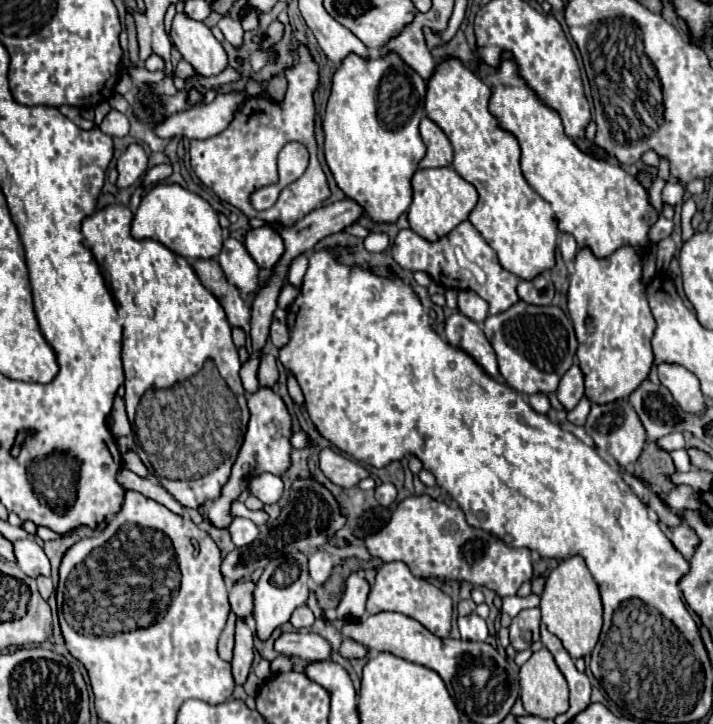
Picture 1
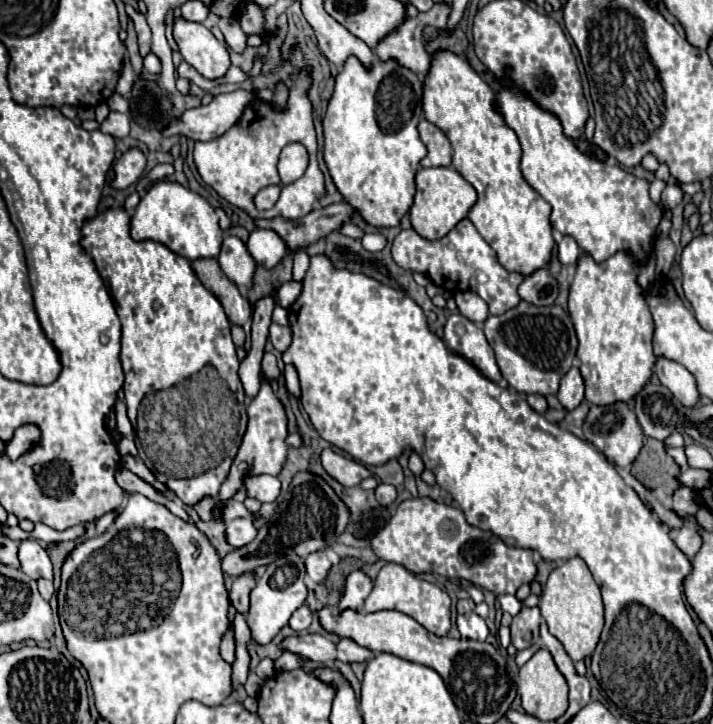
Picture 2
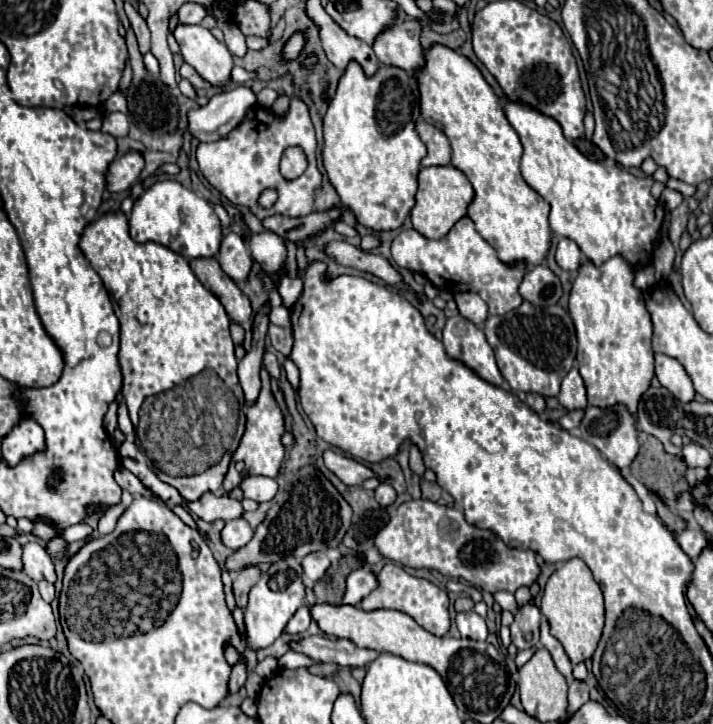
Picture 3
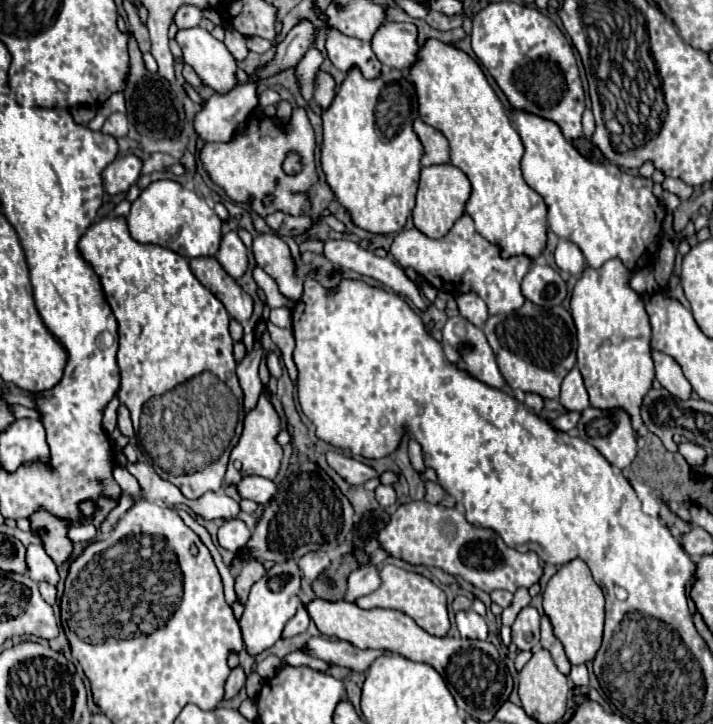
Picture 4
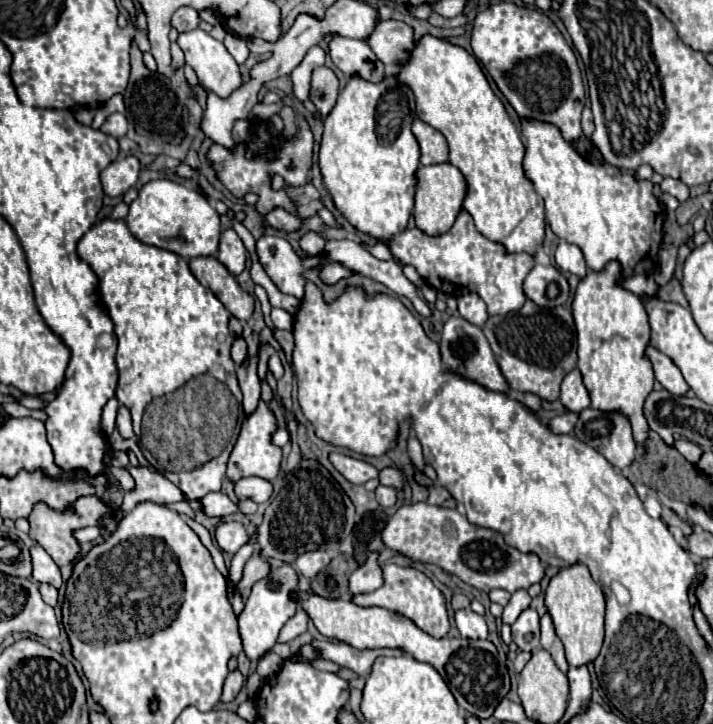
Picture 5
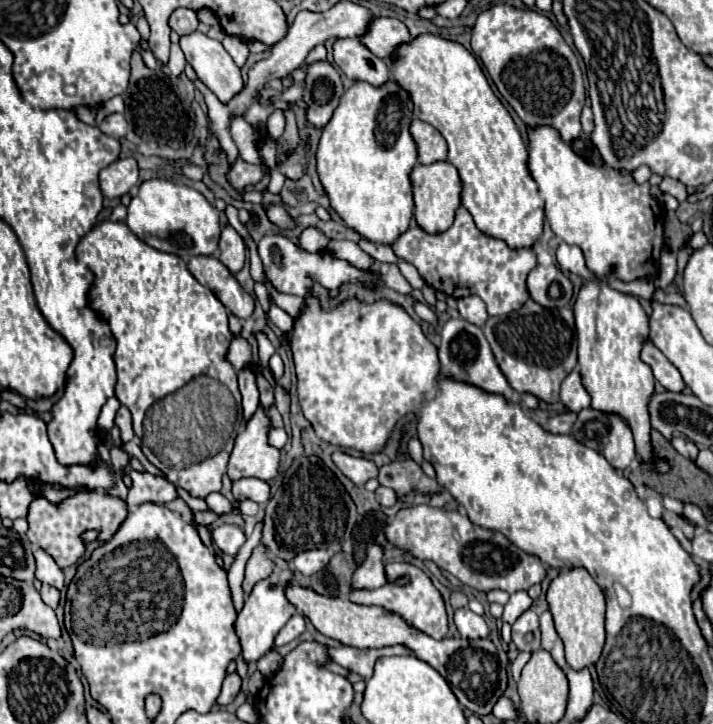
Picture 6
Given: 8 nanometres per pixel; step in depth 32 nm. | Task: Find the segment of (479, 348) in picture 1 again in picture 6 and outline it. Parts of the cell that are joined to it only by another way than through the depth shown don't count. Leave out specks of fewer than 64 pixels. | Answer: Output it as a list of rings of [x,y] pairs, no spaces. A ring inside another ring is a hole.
[[[450,318],[444,328],[442,328],[442,344],[438,348],[438,356],[440,356],[440,364],[442,364],[442,376],[454,378],[454,380],[462,380],[468,384],[474,384],[486,392],[494,392],[494,394],[502,394],[504,398],[512,398],[512,388],[508,384],[508,380],[504,378],[504,374],[500,372],[494,354],[488,346],[488,340],[484,336],[484,332],[466,322],[464,318]]]

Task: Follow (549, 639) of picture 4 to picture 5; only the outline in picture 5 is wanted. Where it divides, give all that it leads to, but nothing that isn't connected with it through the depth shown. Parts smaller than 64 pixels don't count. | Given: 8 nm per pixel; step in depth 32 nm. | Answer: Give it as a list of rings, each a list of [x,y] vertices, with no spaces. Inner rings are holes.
[[[548,614],[540,617],[540,643],[544,650],[548,650],[552,654],[556,666],[562,672],[568,672],[568,662],[566,662],[566,656],[564,656],[564,646],[560,642],[560,638],[556,636],[554,626],[552,626],[552,618]]]

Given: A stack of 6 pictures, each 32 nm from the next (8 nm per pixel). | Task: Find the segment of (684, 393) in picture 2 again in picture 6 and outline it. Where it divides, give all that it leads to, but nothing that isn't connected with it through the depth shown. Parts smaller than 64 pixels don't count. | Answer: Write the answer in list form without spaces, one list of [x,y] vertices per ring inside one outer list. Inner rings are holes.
[[[648,340],[644,344],[642,350],[642,360],[648,362],[648,366],[652,368],[656,380],[670,392],[684,392],[686,390],[686,382],[682,380],[678,368]]]

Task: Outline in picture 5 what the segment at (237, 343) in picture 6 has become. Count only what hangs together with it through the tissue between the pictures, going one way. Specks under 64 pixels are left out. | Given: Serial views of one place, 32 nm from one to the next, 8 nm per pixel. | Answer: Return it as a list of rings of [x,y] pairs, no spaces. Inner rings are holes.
[[[242,338],[234,340],[234,344],[232,344],[232,360],[236,362],[236,366],[240,366],[246,358],[248,358],[248,348],[246,348],[246,342],[244,342]]]

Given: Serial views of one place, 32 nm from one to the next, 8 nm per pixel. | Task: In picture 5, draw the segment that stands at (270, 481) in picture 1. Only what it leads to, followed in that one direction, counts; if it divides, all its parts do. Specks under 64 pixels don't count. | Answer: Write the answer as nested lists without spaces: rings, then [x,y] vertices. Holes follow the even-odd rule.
[[[256,476],[238,480],[238,482],[234,484],[234,488],[236,488],[236,494],[238,494],[240,500],[250,498],[250,500],[254,500],[254,502],[258,502],[258,504],[270,500],[272,490],[274,490],[274,486],[272,486],[268,480],[256,478]]]

